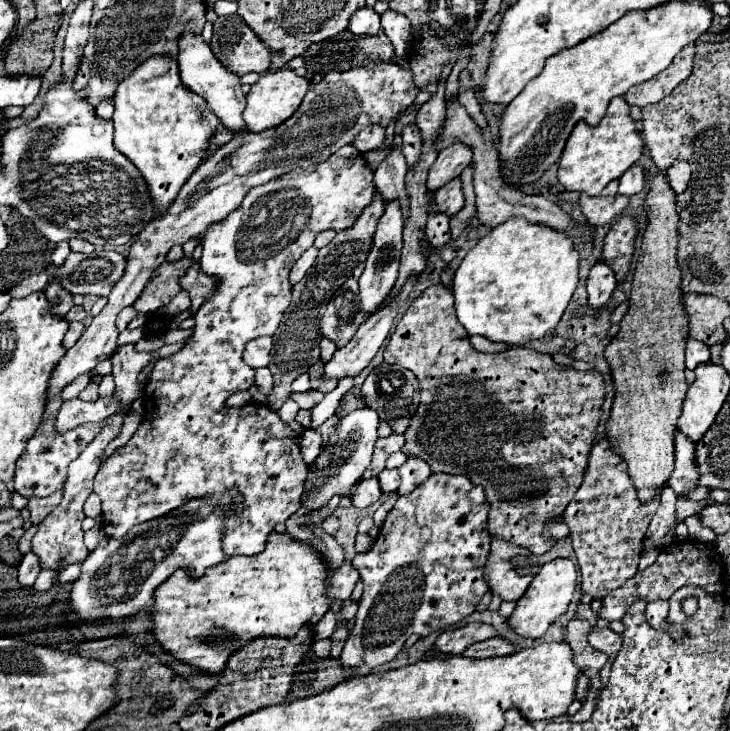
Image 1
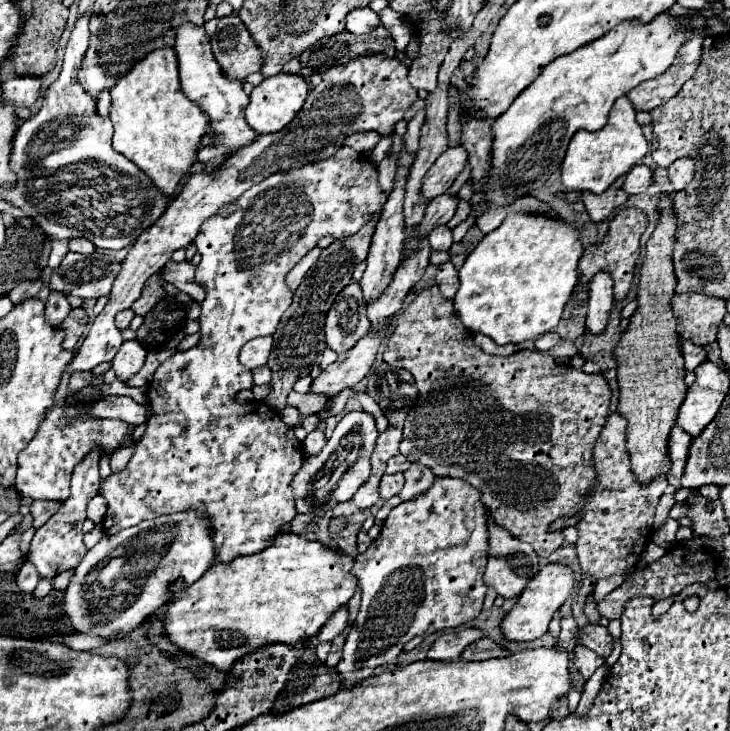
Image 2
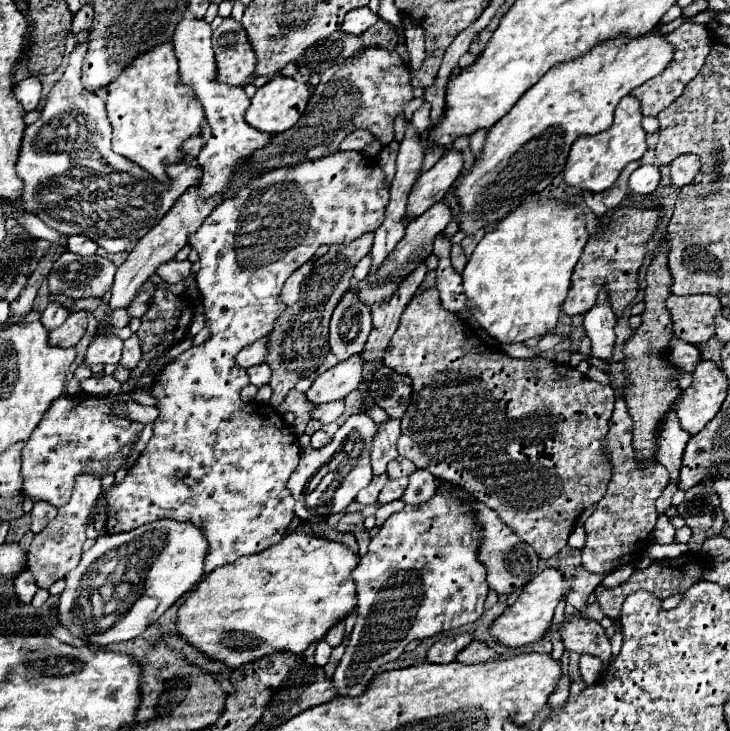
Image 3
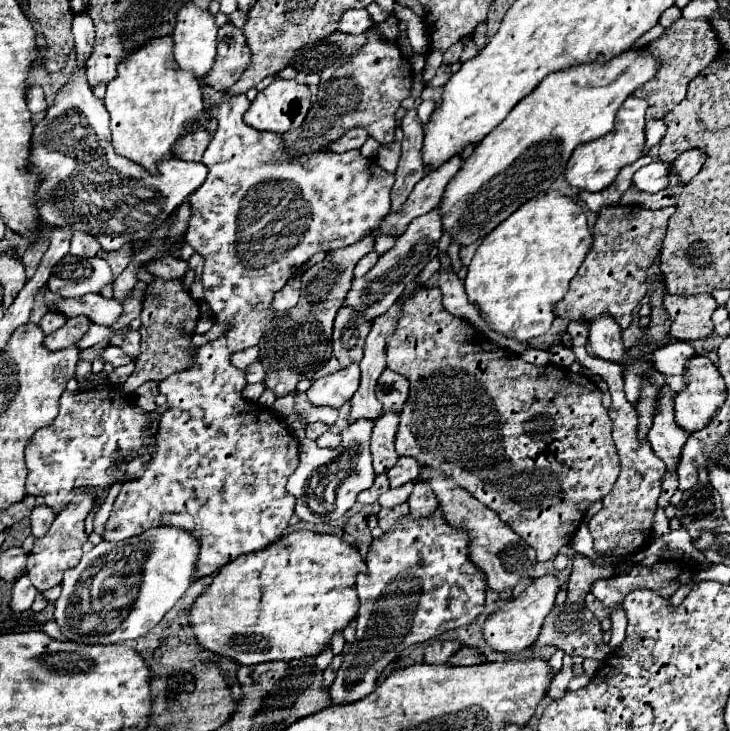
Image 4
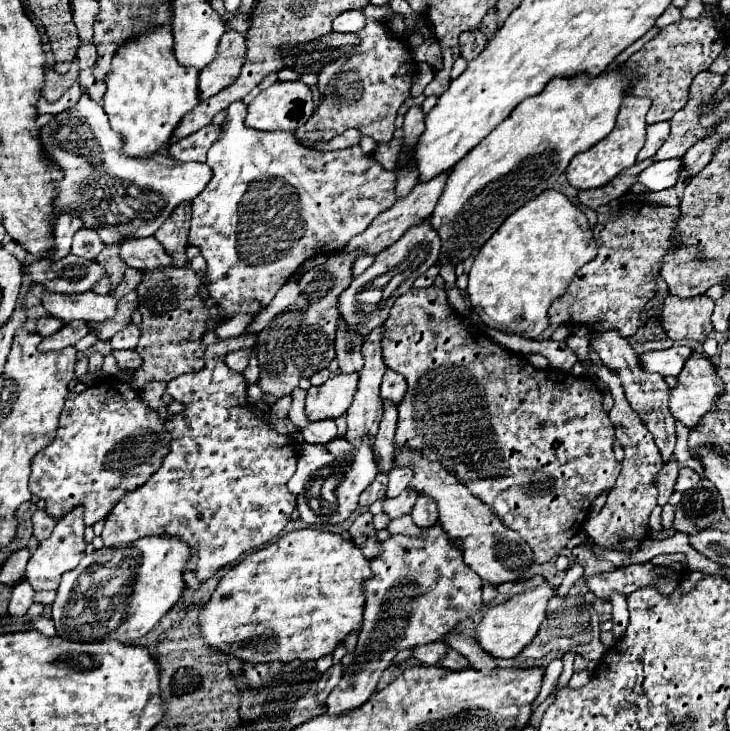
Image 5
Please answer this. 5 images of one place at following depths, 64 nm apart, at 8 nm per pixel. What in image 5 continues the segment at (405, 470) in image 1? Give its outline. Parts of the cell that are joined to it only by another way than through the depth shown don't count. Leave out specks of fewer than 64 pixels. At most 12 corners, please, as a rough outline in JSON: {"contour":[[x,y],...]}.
{"contour":[[418,494],[412,508],[416,526],[438,522],[438,506],[428,494]]}

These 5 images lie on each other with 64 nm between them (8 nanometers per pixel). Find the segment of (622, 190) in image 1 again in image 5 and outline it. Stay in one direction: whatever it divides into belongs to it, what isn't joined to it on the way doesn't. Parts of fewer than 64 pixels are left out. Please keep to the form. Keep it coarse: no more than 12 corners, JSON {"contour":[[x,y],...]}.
{"contour":[[680,160],[654,162],[638,184],[660,192],[676,184]]}

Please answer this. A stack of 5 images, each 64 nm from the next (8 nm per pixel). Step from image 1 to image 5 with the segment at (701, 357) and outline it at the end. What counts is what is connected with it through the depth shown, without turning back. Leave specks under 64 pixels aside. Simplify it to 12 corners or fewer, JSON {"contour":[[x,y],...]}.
{"contour":[[672,346],[646,352],[640,362],[648,372],[678,376],[692,348]]}

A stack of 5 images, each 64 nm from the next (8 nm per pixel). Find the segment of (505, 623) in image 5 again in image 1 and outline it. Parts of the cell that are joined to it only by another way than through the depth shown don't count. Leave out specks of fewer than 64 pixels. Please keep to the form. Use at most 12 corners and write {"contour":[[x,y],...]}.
{"contour":[[570,558],[540,568],[510,626],[540,638],[566,612],[578,570]]}

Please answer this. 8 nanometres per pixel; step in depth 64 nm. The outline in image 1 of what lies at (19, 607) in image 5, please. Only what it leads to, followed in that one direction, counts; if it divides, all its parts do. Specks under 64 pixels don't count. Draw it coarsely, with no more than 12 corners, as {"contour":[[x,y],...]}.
{"contour":[[34,552],[22,556],[18,580],[32,586],[40,572],[40,560]]}

